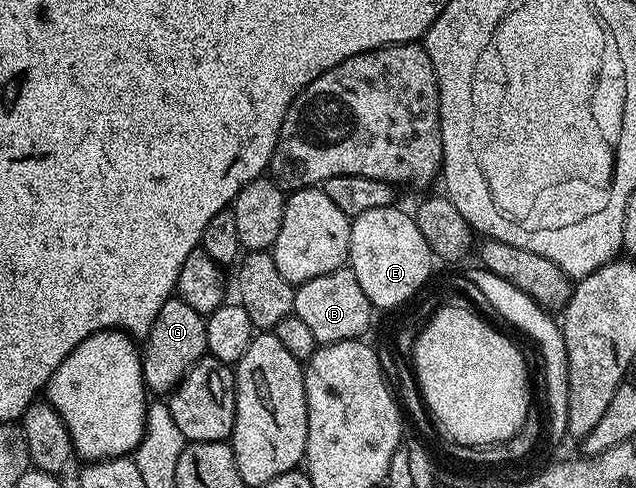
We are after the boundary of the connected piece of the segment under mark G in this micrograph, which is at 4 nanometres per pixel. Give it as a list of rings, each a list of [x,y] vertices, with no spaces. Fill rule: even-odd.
[[[174,295],[163,303],[149,336],[144,338],[141,354],[141,370],[146,390],[153,395],[168,395],[176,389],[185,372],[207,353],[207,327],[205,317],[195,307]]]

